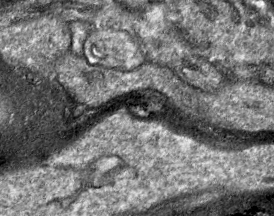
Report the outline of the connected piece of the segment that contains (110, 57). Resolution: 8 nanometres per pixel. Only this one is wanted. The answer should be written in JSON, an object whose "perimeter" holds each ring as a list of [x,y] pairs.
{"perimeter":[[[93,29],[85,40],[83,56],[91,65],[130,71],[146,62],[137,41],[127,32]]]}

